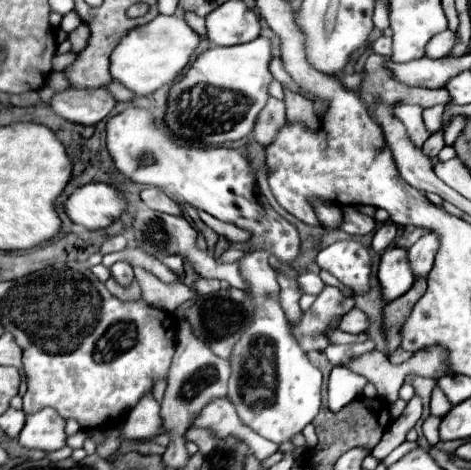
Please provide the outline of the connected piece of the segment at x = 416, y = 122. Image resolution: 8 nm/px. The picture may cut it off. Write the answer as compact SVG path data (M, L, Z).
M396 105L394 115L402 119L402 123L408 129L408 135L416 143L416 147L422 147L422 143L428 139L428 131L422 121L422 107L418 105Z

